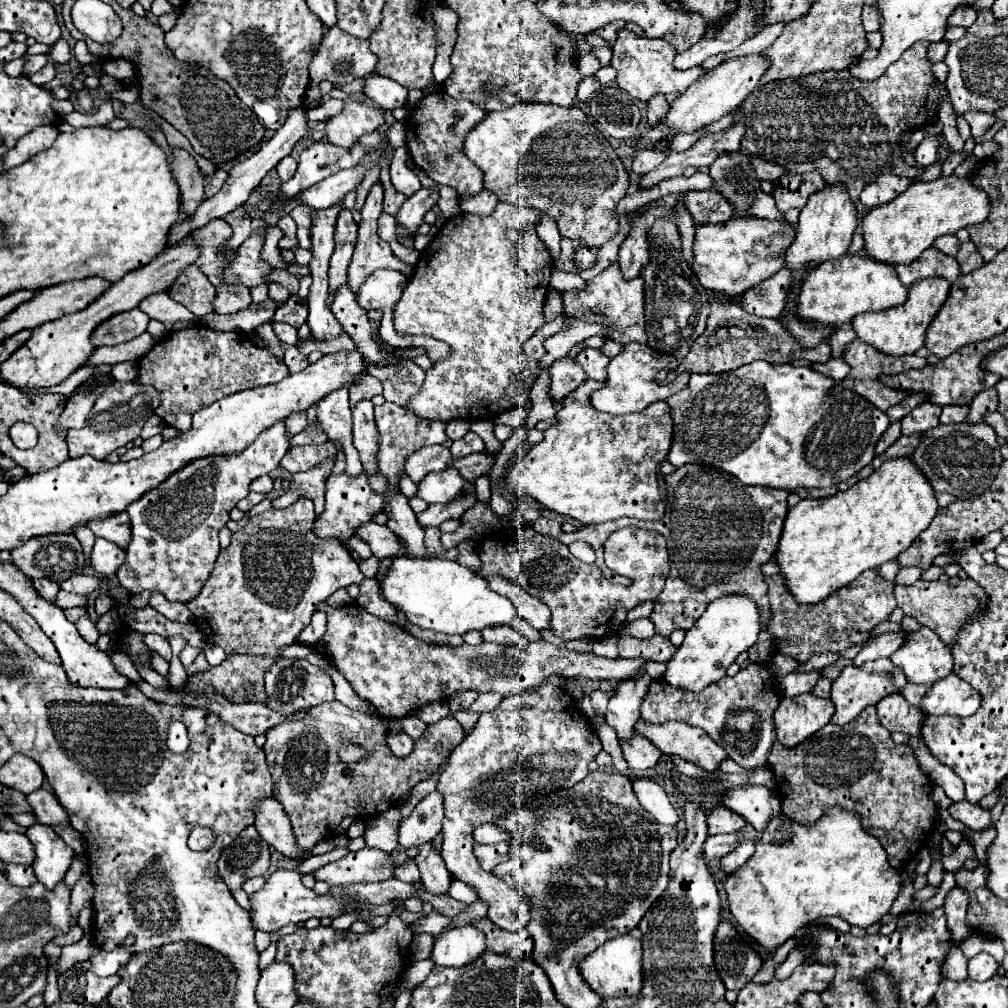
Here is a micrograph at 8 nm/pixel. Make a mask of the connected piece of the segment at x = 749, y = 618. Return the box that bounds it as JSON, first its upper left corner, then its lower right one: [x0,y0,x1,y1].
[662,594,760,692]

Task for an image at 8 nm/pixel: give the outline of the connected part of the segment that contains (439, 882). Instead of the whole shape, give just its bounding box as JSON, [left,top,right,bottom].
[414,844,452,896]

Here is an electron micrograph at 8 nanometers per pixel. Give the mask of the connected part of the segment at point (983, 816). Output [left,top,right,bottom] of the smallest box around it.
[948,800,990,830]

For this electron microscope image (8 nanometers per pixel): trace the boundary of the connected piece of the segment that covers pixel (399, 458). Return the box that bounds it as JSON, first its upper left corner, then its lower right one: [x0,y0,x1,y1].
[374,402,448,488]

